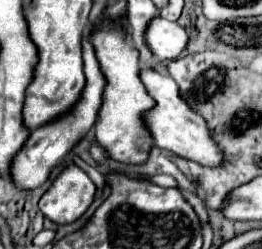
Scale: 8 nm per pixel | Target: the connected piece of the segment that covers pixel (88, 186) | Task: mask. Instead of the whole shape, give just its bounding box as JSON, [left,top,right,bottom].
[40,163,96,225]

